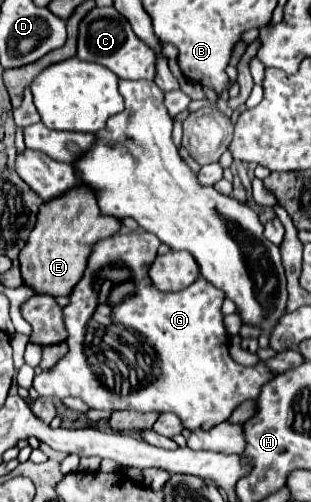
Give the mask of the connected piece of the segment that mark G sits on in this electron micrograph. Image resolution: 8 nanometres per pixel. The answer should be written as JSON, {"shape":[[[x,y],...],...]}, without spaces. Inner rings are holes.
{"shape":[[[128,233],[102,239],[86,265],[82,279],[76,283],[70,305],[64,309],[68,327],[68,353],[52,371],[34,377],[34,389],[40,397],[80,397],[92,409],[134,409],[134,411],[172,411],[182,419],[186,429],[210,429],[228,419],[228,415],[246,399],[260,395],[264,383],[276,373],[264,363],[256,367],[238,365],[228,353],[228,333],[224,327],[222,303],[224,291],[212,287],[204,277],[198,277],[184,291],[164,293],[154,287],[148,277],[146,262],[153,262],[160,239],[152,233]],[[108,281],[114,285],[108,289]]]}

